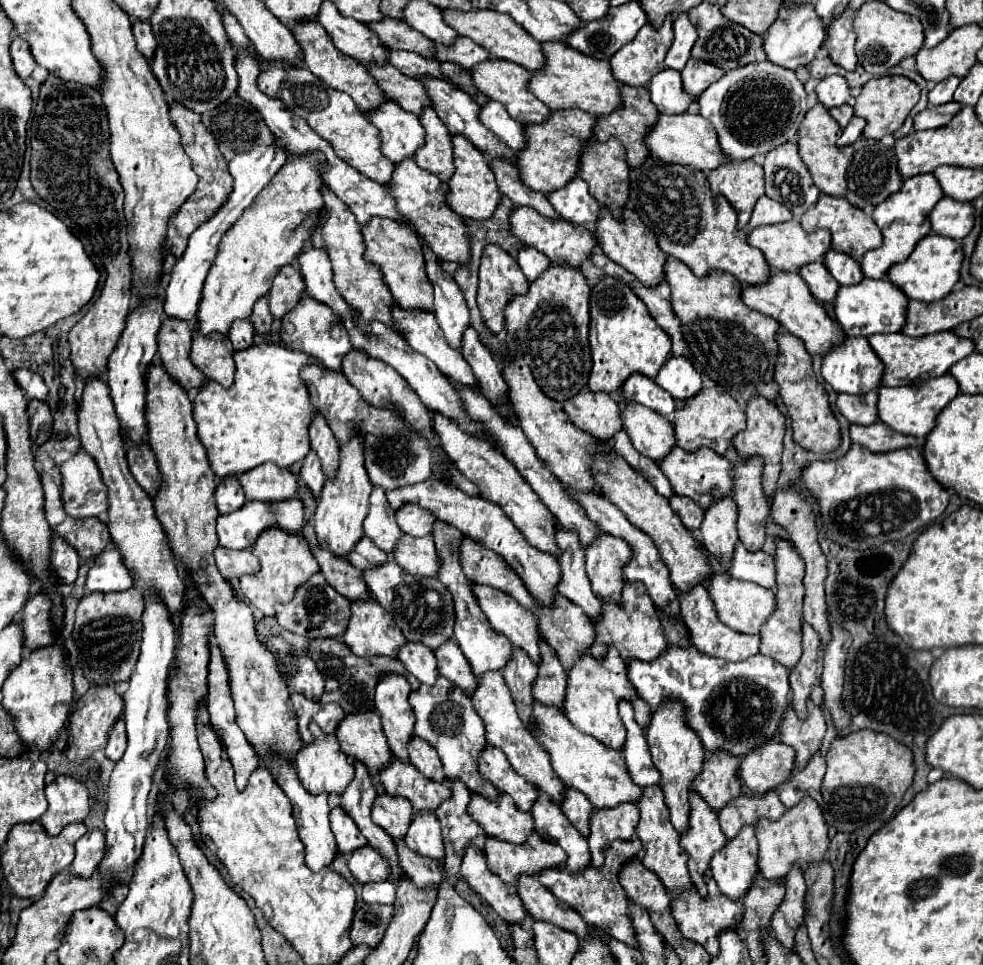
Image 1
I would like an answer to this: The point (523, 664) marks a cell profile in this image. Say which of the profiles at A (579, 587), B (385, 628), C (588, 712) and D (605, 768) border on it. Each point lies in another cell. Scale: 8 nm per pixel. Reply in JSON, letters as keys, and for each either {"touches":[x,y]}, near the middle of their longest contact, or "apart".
{"A":"apart","B":"apart","C":"apart","D":{"touches":[530,712]}}

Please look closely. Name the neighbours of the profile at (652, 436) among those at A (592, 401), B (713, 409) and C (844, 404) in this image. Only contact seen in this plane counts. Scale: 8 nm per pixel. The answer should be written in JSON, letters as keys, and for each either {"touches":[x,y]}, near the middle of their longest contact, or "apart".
{"A":{"touches":[619,414]},"B":{"touches":[673,430]},"C":"apart"}

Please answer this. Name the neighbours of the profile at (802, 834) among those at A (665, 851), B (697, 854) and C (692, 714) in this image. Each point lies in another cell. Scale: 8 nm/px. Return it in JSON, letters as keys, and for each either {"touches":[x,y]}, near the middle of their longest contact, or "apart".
{"A":"apart","B":"apart","C":"apart"}

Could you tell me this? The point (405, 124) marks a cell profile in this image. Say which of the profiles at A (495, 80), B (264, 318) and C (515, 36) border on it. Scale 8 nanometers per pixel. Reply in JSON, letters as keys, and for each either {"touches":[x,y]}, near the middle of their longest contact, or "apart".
{"A":"apart","B":"apart","C":"apart"}

